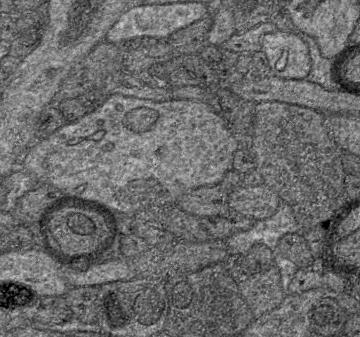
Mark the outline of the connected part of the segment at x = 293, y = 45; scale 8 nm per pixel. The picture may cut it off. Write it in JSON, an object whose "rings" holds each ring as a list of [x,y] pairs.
{"rings":[[[275,30],[265,34],[261,40],[261,51],[273,76],[303,80],[310,73],[309,48],[296,32]]]}

